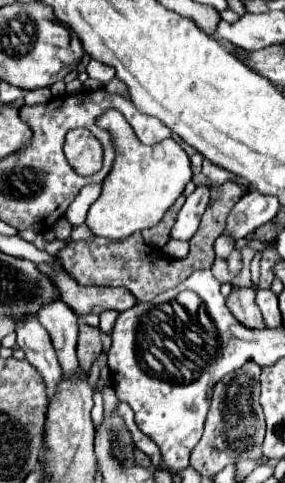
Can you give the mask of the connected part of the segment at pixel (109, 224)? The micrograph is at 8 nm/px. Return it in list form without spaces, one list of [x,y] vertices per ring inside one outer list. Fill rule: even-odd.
[[[117,109],[105,111],[97,119],[97,127],[105,129],[111,135],[111,143],[115,147],[115,163],[113,163],[107,179],[103,181],[103,191],[101,191],[99,199],[91,205],[91,209],[87,213],[85,225],[97,237],[107,237],[107,239],[113,239],[113,241],[123,241],[123,239],[131,237],[133,233],[141,233],[141,231],[145,231],[149,227],[155,227],[163,219],[163,215],[173,207],[173,203],[177,201],[177,197],[185,191],[185,185],[191,181],[189,155],[171,137],[165,139],[165,141],[161,141],[161,143],[157,143],[157,145],[145,145],[145,143],[141,143],[137,139],[137,135],[133,133],[133,127],[127,123],[127,119]]]

